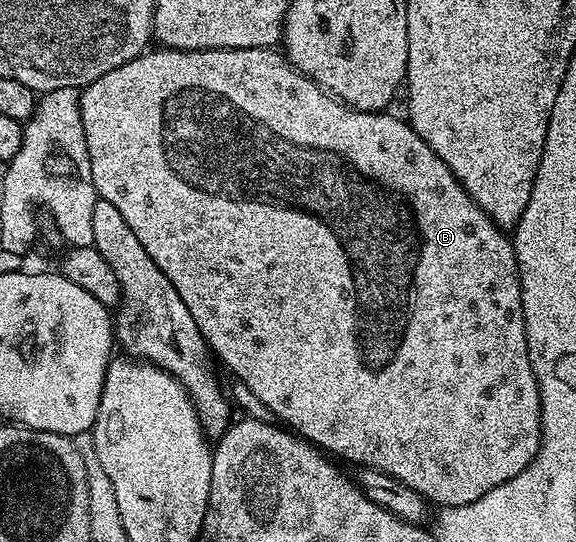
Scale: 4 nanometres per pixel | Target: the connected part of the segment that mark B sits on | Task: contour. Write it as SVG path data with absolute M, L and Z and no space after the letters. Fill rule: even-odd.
M155 47L135 57L129 63L121 63L121 67L113 67L113 71L105 71L101 79L93 79L93 83L84 85L79 95L79 106L81 107L81 123L85 127L85 143L89 151L91 178L98 200L113 203L113 207L121 211L121 216L125 218L125 223L129 223L133 235L137 235L141 247L145 247L149 259L153 259L153 263L157 263L157 267L165 271L165 279L169 279L169 283L177 287L177 295L181 295L181 303L189 307L189 315L193 315L193 323L197 323L201 335L206 339L207 348L218 360L219 357L223 360L224 367L235 376L234 380L238 384L249 387L249 391L253 391L253 395L257 395L257 399L261 399L261 403L269 407L272 416L288 430L310 441L312 445L322 449L332 458L344 457L345 460L352 461L355 467L376 469L405 483L405 487L413 487L413 491L420 493L428 502L436 501L436 506L439 507L473 503L481 499L485 491L493 491L493 487L501 487L501 483L521 475L521 471L525 471L525 467L533 463L541 443L541 395L539 384L533 375L533 367L529 363L529 347L521 307L519 264L515 258L512 238L493 223L490 215L468 195L463 184L453 175L453 171L445 167L445 163L429 147L429 143L425 143L425 139L421 139L421 135L417 135L417 131L413 131L413 127L402 116L394 117L391 111L370 113L360 109L351 109L330 93L325 92L317 82L306 77L300 69L294 69L282 52L274 48L262 49L261 47L248 49ZM225 245L237 245L237 255L247 265L229 265L231 251Z

